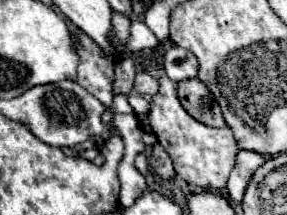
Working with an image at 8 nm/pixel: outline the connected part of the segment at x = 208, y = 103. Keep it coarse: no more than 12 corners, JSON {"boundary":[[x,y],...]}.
{"boundary":[[200,79],[178,83],[182,107],[208,127],[224,127],[220,105]]}

